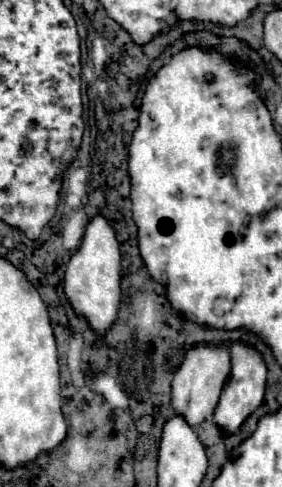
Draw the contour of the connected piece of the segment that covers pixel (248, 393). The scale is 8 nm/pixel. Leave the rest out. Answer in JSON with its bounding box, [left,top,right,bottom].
[212,342,266,434]

